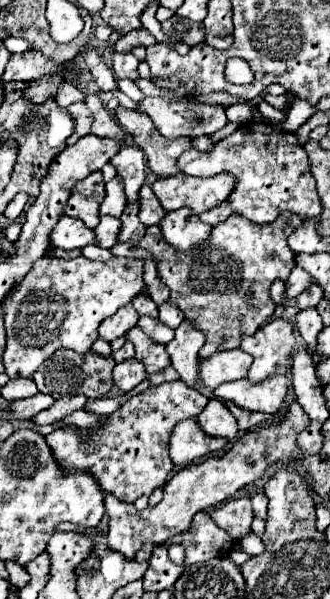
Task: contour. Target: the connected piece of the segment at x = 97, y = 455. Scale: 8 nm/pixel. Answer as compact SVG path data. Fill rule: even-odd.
M172 381L172 383L164 383L158 387L148 387L146 391L134 395L132 399L128 399L126 403L120 405L118 411L110 413L106 423L98 429L58 429L46 435L46 441L54 453L54 459L66 469L66 471L86 471L92 473L102 491L116 495L120 501L126 503L134 503L138 497L146 495L150 497L154 489L164 487L168 481L168 475L172 471L172 461L168 455L168 439L172 435L172 429L176 423L196 417L198 413L202 413L202 409L208 405L208 397L192 387L188 387L184 381Z

